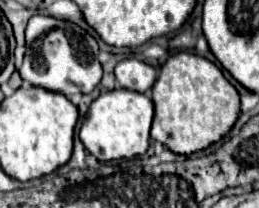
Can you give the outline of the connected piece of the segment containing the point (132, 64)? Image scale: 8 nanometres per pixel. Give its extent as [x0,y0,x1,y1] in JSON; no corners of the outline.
[114,59,156,93]

